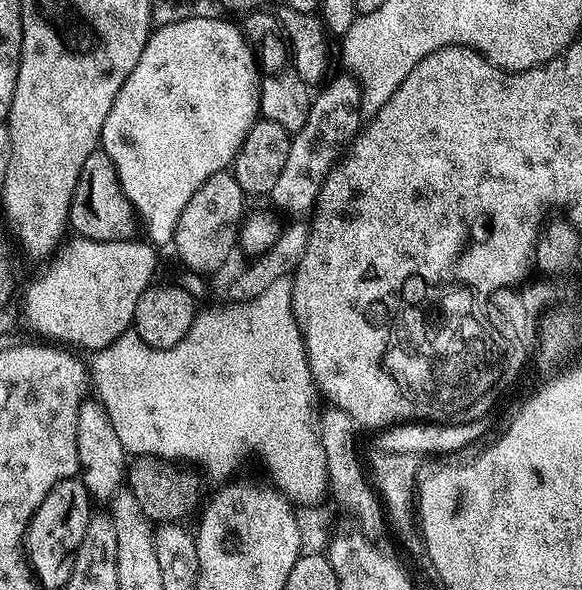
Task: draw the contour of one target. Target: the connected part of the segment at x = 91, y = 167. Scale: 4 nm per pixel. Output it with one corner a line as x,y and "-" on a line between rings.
94,152
87,156
79,172
79,184
75,184
73,203
69,209
69,230
76,237
90,238
100,242
124,242
134,237
133,229
138,229
133,205
127,200
115,172
115,164
104,152

